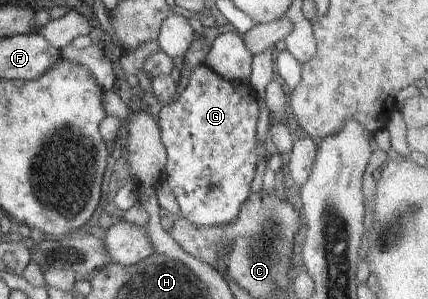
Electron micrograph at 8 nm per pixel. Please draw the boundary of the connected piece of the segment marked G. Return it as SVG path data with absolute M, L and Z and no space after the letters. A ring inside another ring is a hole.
M205 63L198 65L185 78L179 97L158 112L158 128L167 152L165 181L178 202L182 219L196 226L222 226L237 220L240 206L248 200L256 176L258 112L255 88L242 82L230 82Z

